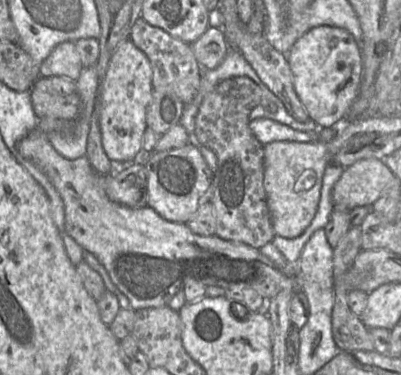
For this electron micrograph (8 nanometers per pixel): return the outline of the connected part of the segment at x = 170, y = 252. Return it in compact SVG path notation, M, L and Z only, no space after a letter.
M38 128L19 141L17 151L24 159L36 165L53 184L64 203L64 231L83 250L92 253L99 260L112 283L127 297L133 310L168 306L173 296L183 291L184 284L189 280L224 290L253 289L265 300L275 297L283 288L296 288L294 277L288 277L277 269L272 261L256 248L242 242L223 240L216 235L197 235L187 224L168 221L148 206L130 208L111 201L102 186L102 175L93 169L88 158L84 156L76 160L65 159L54 150L47 134Z

